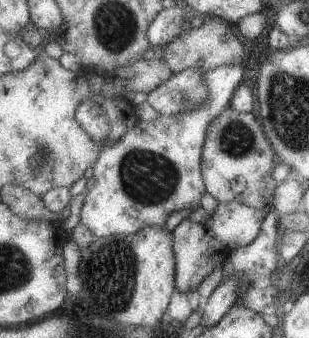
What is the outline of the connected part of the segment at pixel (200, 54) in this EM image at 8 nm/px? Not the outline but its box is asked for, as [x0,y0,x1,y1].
[161,16,242,73]

